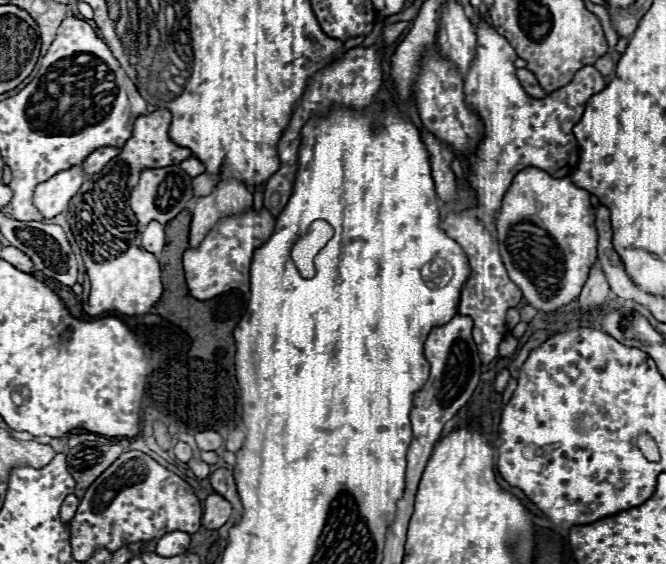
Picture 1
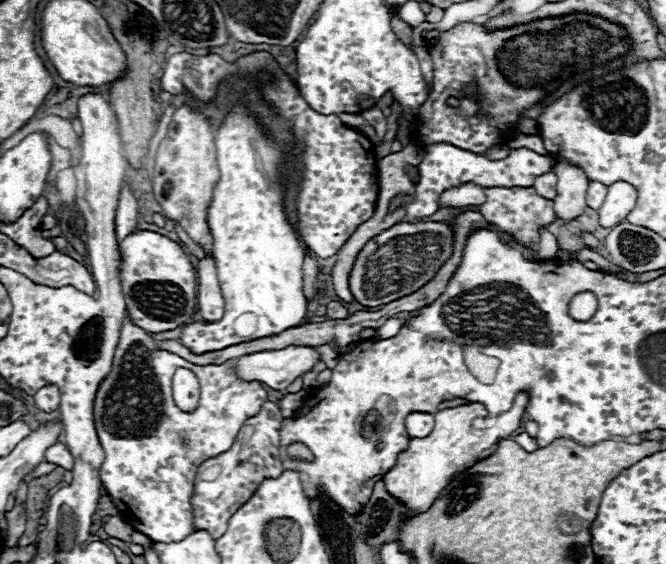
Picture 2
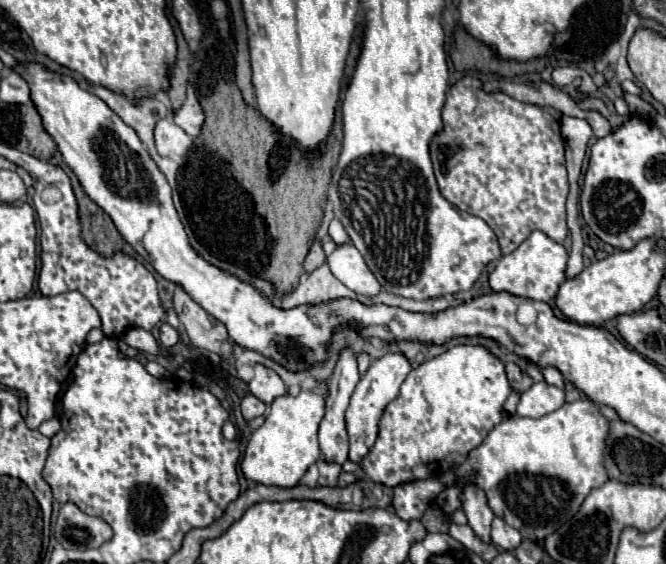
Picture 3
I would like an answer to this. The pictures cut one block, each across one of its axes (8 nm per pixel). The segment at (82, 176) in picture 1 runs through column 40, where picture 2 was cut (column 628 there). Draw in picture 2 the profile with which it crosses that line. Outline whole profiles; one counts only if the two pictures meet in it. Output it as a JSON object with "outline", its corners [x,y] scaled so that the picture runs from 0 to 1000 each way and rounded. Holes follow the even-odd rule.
{"outline":[[[922,323],[913,333],[904,369],[898,372],[901,397],[907,404],[919,404],[919,401],[937,394],[940,383],[946,379],[946,372],[955,365],[955,351],[958,351],[958,337],[949,326]]]}

